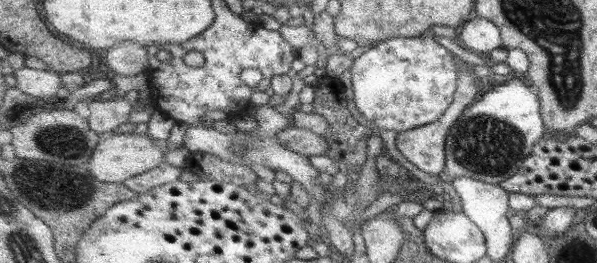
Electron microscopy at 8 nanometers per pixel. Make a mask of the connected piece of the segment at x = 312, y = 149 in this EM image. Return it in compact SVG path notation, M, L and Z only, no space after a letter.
M292 126L288 129L281 130L277 137L284 142L288 150L293 150L298 154L306 156L325 155L329 150L329 144L326 138L320 134L314 134L310 130L296 128Z

